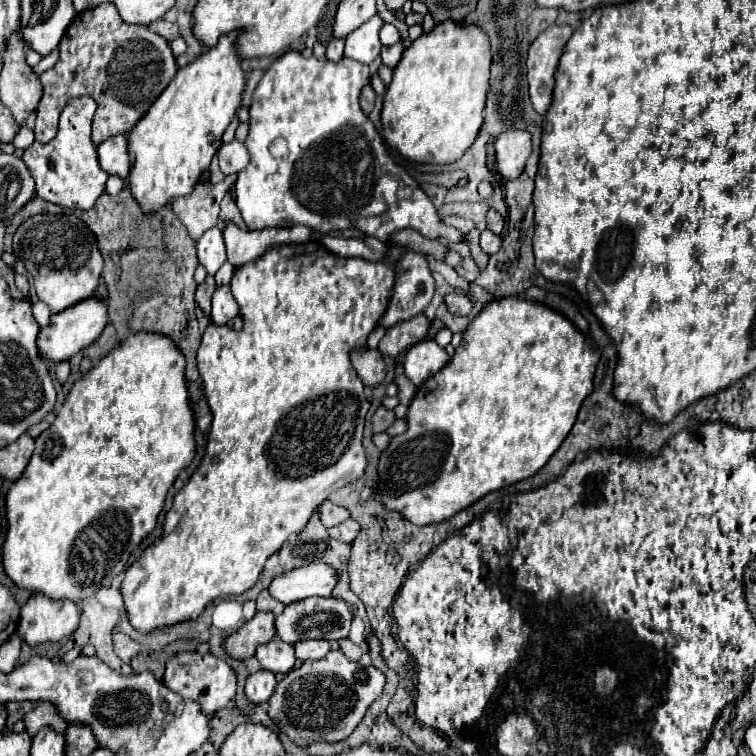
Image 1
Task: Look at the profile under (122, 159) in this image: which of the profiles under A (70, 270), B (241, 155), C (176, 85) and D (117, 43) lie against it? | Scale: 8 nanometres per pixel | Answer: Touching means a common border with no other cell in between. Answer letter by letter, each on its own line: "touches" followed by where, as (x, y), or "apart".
A: apart
B: apart
C: touches (127, 156)
D: touches (111, 137)

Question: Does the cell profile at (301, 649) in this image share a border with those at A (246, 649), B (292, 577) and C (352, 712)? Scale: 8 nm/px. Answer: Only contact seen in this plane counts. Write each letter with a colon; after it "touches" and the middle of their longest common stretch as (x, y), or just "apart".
A: apart
B: apart
C: touches (316, 658)

